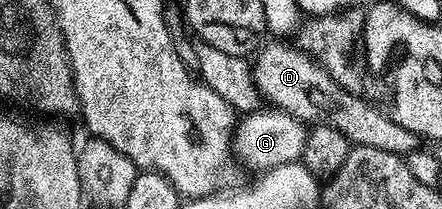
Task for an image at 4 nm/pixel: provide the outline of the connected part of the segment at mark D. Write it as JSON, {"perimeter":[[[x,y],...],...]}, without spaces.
{"perimeter":[[[274,39],[271,42],[271,45],[263,44],[257,50],[252,61],[252,72],[258,92],[273,108],[282,109],[303,123],[321,123],[336,127],[349,139],[351,146],[376,147],[379,151],[392,151],[399,155],[407,155],[419,148],[418,134],[400,127],[400,123],[393,121],[383,109],[379,109],[371,101],[365,101],[364,98],[357,97],[355,93],[342,87],[319,61],[309,57],[303,49],[298,48],[297,44],[286,39]]]}

